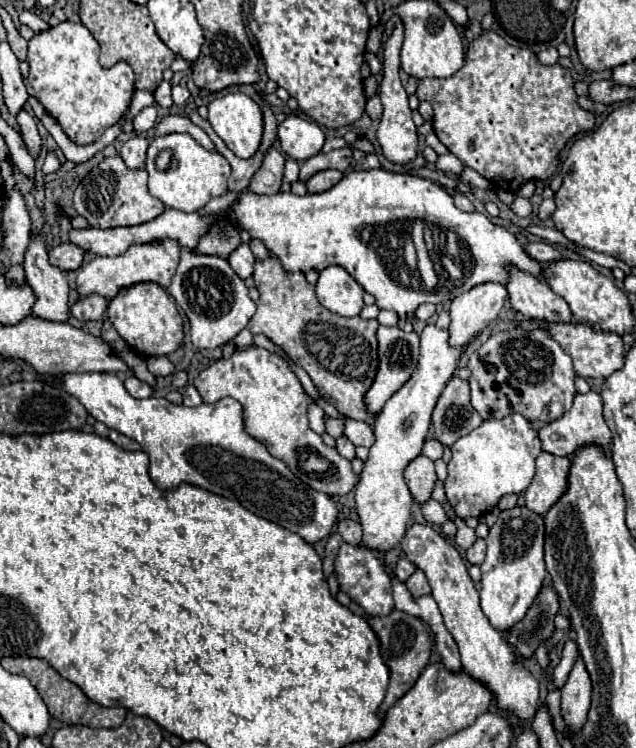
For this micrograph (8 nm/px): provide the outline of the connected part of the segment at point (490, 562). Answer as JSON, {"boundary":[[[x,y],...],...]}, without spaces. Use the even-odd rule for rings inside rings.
{"boundary":[[[504,510],[486,538],[488,550],[482,564],[480,602],[482,612],[498,632],[508,632],[522,620],[546,582],[544,566],[544,518],[532,510]]]}

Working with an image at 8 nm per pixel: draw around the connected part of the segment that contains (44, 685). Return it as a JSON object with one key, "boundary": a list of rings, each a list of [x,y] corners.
{"boundary":[[[10,656],[10,658],[2,658],[2,666],[10,674],[22,674],[22,676],[26,676],[32,682],[32,686],[38,690],[38,694],[44,698],[44,702],[48,704],[50,716],[56,718],[56,720],[62,720],[62,722],[68,722],[68,724],[92,726],[92,728],[116,728],[126,718],[126,708],[124,706],[104,708],[104,706],[100,706],[96,702],[90,702],[88,696],[76,684],[64,680],[46,660],[26,658],[26,656],[20,656],[20,658]]]}

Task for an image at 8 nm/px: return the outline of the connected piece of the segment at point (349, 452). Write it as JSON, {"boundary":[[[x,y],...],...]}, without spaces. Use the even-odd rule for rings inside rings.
{"boundary":[[[342,434],[338,440],[336,440],[336,450],[338,454],[342,454],[346,460],[352,460],[356,454],[354,454],[354,444]]]}

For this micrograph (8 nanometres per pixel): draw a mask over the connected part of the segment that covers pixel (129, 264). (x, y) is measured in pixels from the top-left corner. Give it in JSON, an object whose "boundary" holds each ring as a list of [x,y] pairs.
{"boundary":[[[156,240],[156,242],[148,242],[148,244],[134,244],[124,254],[114,256],[114,258],[96,256],[86,266],[82,266],[78,272],[78,278],[76,278],[78,294],[82,298],[86,298],[86,296],[96,292],[104,298],[112,298],[112,296],[116,296],[116,292],[120,288],[128,288],[132,284],[150,282],[150,280],[160,284],[162,288],[166,288],[170,284],[174,272],[176,272],[180,252],[182,252],[182,248],[176,240]]]}

